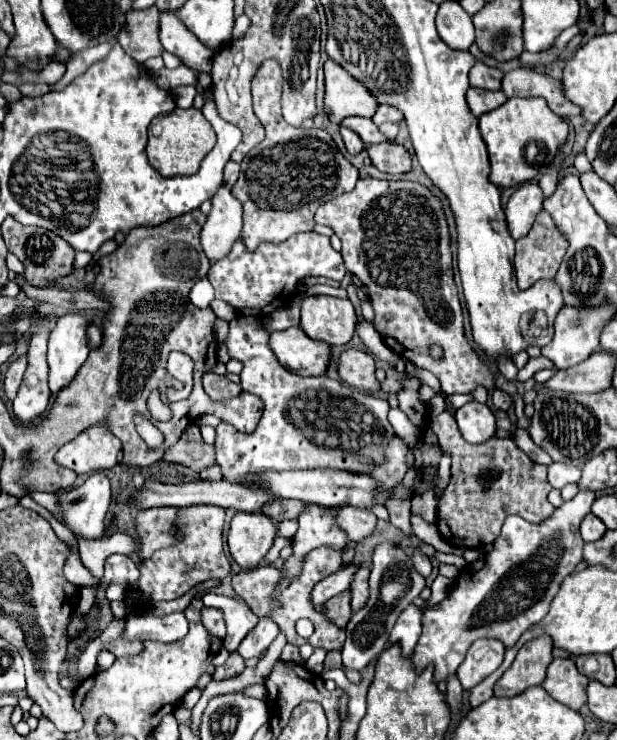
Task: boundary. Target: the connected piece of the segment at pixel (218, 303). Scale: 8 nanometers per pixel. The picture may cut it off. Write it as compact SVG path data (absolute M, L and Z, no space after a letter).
M213 300L210 307L213 309L214 313L217 314L217 317L225 319L228 322L237 315L235 310L229 304L221 300Z

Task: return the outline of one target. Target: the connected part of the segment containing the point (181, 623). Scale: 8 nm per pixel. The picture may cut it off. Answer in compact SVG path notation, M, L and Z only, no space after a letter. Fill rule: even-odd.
M131 613L123 639L127 641L161 641L171 643L187 635L187 619L183 613L155 617L151 613Z

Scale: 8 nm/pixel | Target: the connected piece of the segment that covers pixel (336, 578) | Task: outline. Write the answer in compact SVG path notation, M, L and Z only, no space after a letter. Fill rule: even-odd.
M359 565L341 567L337 573L329 575L329 577L323 579L323 581L319 581L319 583L313 587L313 591L311 591L311 603L313 603L313 607L317 609L321 603L325 603L327 599L331 599L333 595L339 595L341 591L345 591L345 589L349 587L349 583L351 583L357 567L359 567Z

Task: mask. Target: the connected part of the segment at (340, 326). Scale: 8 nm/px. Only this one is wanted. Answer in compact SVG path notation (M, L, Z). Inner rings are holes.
M315 295L301 303L301 329L327 345L345 345L355 333L355 321L357 315L349 299Z

